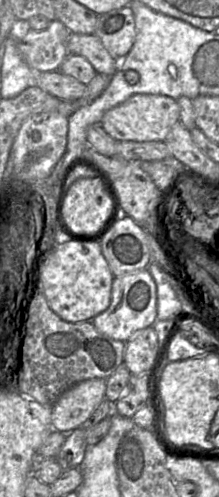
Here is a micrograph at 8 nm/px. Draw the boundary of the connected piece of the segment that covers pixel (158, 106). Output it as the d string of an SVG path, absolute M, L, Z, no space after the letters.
M135 94L108 110L100 124L116 141L165 141L171 128L180 121L177 99L166 95Z

